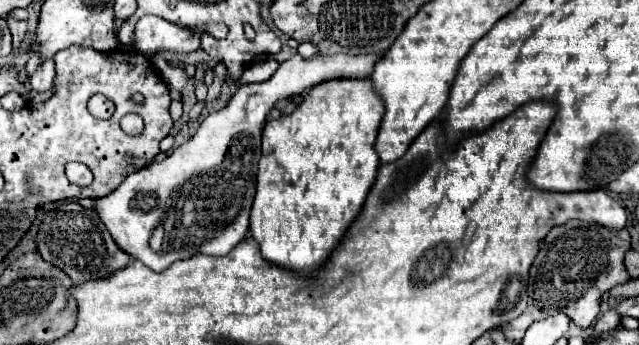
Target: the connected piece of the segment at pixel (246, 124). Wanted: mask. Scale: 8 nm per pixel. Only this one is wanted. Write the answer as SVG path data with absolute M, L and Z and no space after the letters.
M294 54L290 60L280 64L274 76L260 84L242 84L232 96L230 104L220 112L212 112L198 128L198 132L178 146L162 162L154 162L130 174L114 192L94 200L94 210L112 234L118 248L140 260L154 272L164 272L172 262L186 260L196 254L226 256L238 242L248 236L248 218L252 210L252 200L256 192L256 170L260 160L260 134L264 128L264 118L282 98L302 94L310 86L326 82L330 78L364 78L372 74L374 64L380 56L312 56L302 58Z

